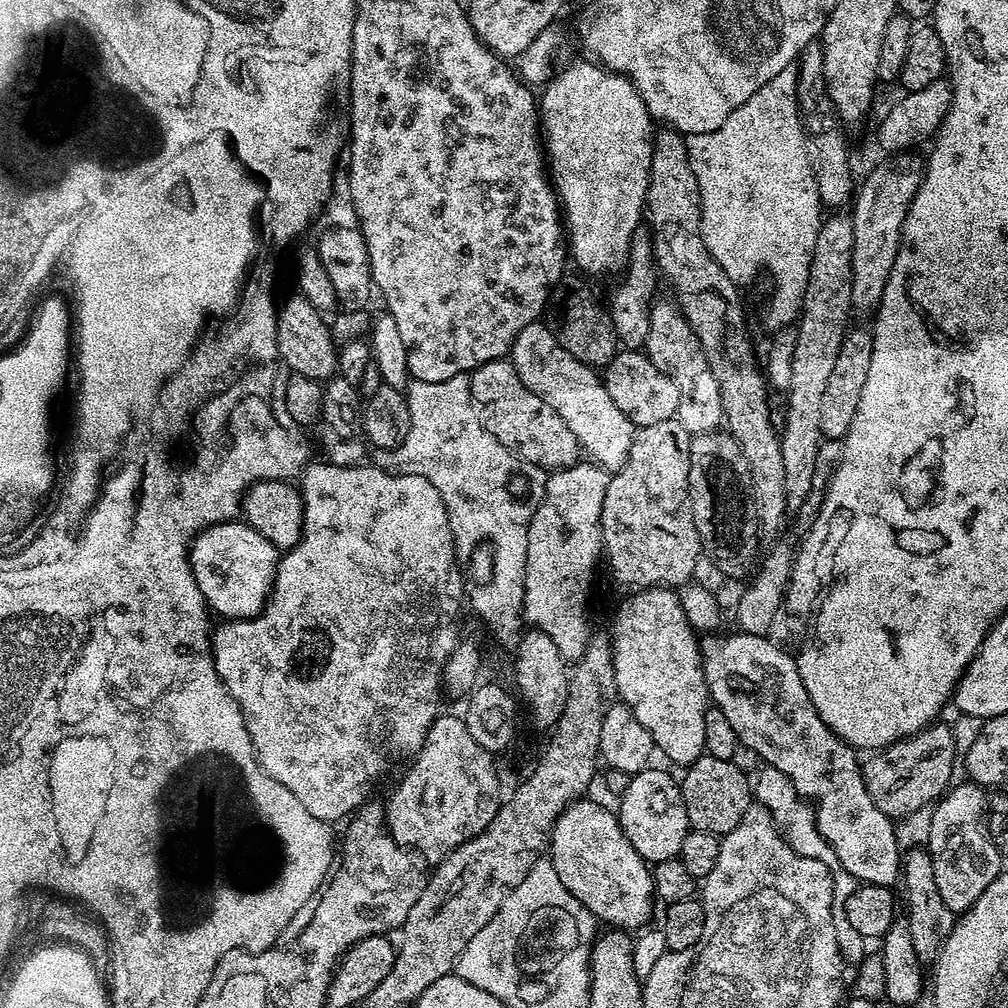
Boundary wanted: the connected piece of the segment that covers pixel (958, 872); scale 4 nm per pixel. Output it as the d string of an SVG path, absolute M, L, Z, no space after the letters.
M963 782L949 787L931 809L929 838L926 847L934 862L934 882L942 902L957 914L967 912L978 898L1000 877L1002 857L990 842L986 827L985 789L979 784Z

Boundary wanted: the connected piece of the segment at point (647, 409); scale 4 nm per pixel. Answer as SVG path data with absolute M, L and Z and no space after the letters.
M620 350L608 367L603 369L602 379L610 398L614 398L614 406L630 418L636 428L654 426L654 422L666 422L675 417L678 410L678 386L650 358L640 350Z

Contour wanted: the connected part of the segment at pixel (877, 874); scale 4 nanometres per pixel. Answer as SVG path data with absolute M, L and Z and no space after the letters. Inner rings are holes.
M739 630L733 633L733 636L708 634L699 641L711 703L726 714L730 726L734 726L734 734L745 749L748 747L754 755L761 756L767 767L782 770L782 774L790 778L796 793L805 801L820 804L820 808L815 809L818 830L838 858L840 867L851 874L853 881L895 885L902 872L902 848L897 841L897 827L892 818L878 810L867 793L861 772L862 760L856 757L859 756L857 749L838 738L838 734L822 722L818 710L814 710L814 702L810 702L810 694L806 694L806 686L802 686L802 674L798 674L796 658L791 651L783 652L768 636Z

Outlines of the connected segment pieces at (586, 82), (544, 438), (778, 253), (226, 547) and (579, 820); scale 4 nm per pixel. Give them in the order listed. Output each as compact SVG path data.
M583 59L566 65L543 85L544 93L538 96L538 115L546 167L560 201L571 263L573 260L592 276L604 276L607 272L619 273L628 263L632 240L641 231L646 216L654 121L628 77L610 72L591 59Z
M511 359L491 360L470 373L470 394L476 409L476 417L484 429L502 446L506 446L513 457L537 464L540 468L555 470L568 468L581 459L580 443L574 438L570 426L558 418L558 414L536 392L530 391L518 378Z
M795 67L781 70L779 74L774 74L774 78L770 78L770 82L766 82L766 86L754 90L754 94L750 94L750 98L746 98L746 102L742 102L742 106L738 106L738 110L734 110L734 114L730 114L718 130L710 130L706 134L694 134L687 137L690 166L694 170L694 178L698 178L700 229L702 230L702 238L706 242L706 250L710 250L714 262L718 262L718 266L722 266L722 270L726 270L726 278L730 278L738 286L750 283L759 272L769 272L772 275L772 297L769 298L768 305L764 308L764 324L770 328L769 330L785 328L800 315L800 307L806 294L806 282L810 278L810 258L814 254L814 242L818 242L818 230L822 223L822 215L820 216L822 201L818 194L816 179L812 173L812 163L806 154L804 131L800 121L800 107L796 104L797 82L798 74Z
M239 519L229 520L226 524L211 524L192 537L188 545L188 565L192 571L194 582L202 594L204 603L213 613L216 612L225 621L250 620L259 616L268 603L268 595L272 592L272 583L276 577L276 567L280 565L281 549L274 547L258 530Z
M589 798L574 801L552 827L550 859L562 886L586 910L590 910L597 921L616 930L640 928L652 916L654 893L652 890L652 868L630 846L615 811L595 804Z

